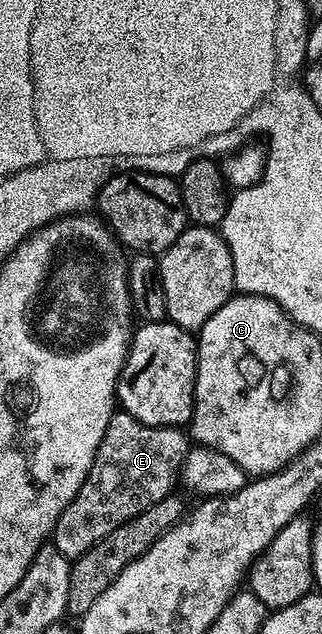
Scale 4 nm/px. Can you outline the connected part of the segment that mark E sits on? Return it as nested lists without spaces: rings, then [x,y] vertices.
[[[113,413],[106,428],[106,436],[102,436],[94,464],[88,470],[82,488],[78,488],[78,496],[74,496],[74,500],[70,500],[70,504],[66,504],[66,508],[58,516],[58,524],[52,530],[51,545],[56,546],[58,552],[62,552],[62,556],[70,560],[81,558],[94,543],[102,540],[102,536],[114,532],[118,524],[130,520],[138,512],[150,508],[150,504],[173,493],[174,471],[183,463],[184,455],[190,449],[189,439],[186,434],[184,439],[184,434],[183,429],[175,426],[147,426],[130,414]]]

